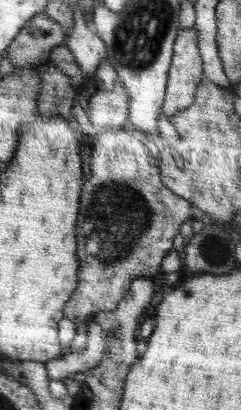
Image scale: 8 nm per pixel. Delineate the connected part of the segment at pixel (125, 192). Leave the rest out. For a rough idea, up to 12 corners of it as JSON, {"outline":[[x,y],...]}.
{"outline":[[130,127],[96,136],[76,332],[161,274],[196,210]]}

